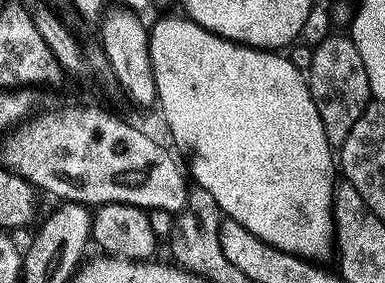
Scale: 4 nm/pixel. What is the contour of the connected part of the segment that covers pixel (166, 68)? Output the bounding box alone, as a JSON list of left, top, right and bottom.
[148,16,338,263]

